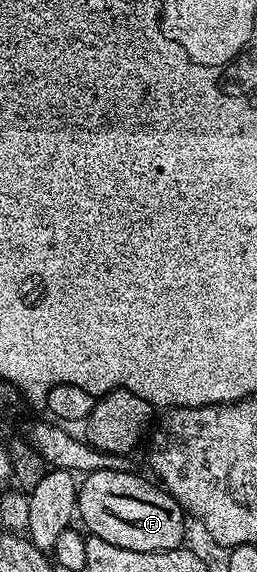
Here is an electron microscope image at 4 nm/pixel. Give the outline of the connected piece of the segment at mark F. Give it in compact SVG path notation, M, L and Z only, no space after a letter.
M111 469L88 473L80 481L77 494L76 511L79 513L79 520L81 518L82 522L89 527L88 531L92 535L103 538L103 542L111 542L127 550L166 552L172 548L182 547L184 540L181 539L185 536L186 513L164 488L158 486L152 479L149 480L144 480L137 472L119 473Z

